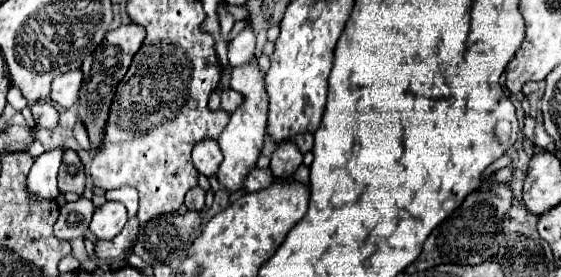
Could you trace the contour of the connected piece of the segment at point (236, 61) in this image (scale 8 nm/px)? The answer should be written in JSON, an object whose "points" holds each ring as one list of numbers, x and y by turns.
{"points":[[249,18,245,20,247,28,229,42,229,64,231,66,243,66,245,62,251,62,255,56,255,36,249,26]]}

